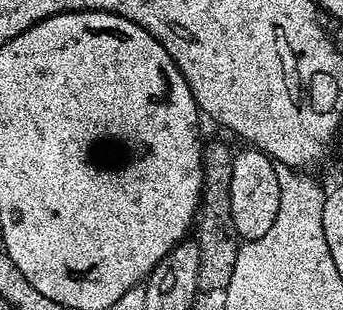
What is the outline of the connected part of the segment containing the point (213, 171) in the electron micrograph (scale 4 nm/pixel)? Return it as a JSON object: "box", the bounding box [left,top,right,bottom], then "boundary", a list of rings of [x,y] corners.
{"box":[194,141,242,291],"boundary":[[[212,141],[203,146],[204,151],[204,196],[194,225],[194,240],[200,248],[200,289],[222,291],[234,275],[234,259],[238,259],[242,241],[236,235],[234,215],[230,215],[230,179],[234,175],[234,149],[224,141]]]}

